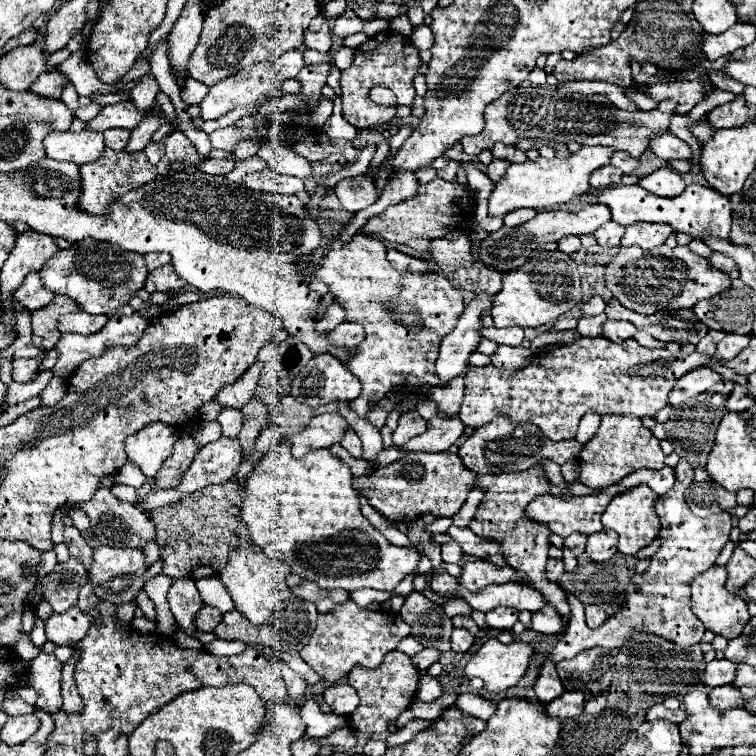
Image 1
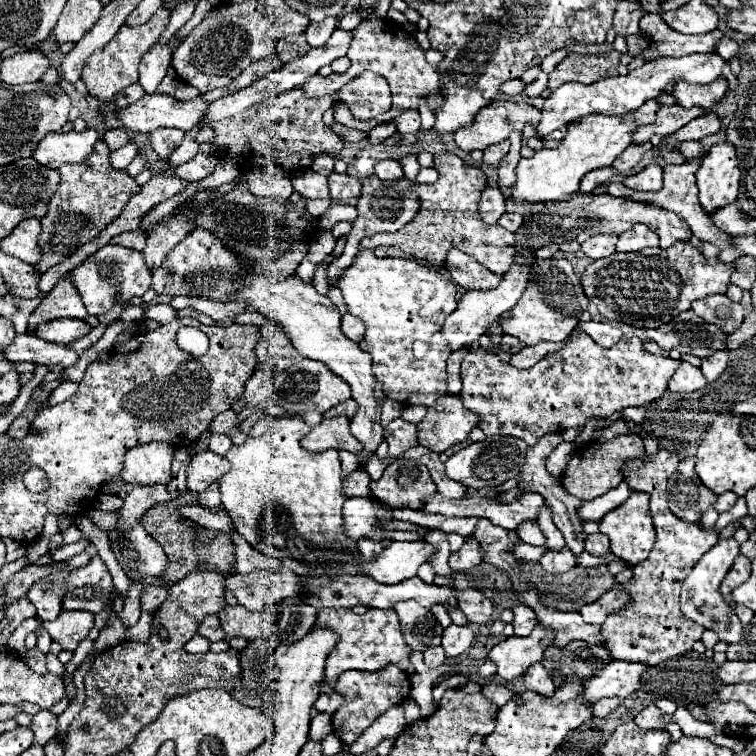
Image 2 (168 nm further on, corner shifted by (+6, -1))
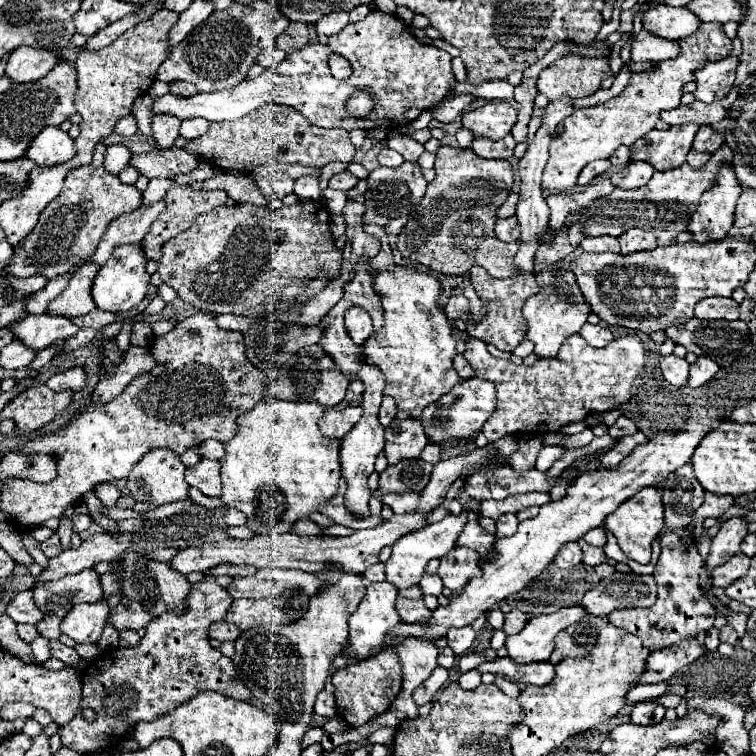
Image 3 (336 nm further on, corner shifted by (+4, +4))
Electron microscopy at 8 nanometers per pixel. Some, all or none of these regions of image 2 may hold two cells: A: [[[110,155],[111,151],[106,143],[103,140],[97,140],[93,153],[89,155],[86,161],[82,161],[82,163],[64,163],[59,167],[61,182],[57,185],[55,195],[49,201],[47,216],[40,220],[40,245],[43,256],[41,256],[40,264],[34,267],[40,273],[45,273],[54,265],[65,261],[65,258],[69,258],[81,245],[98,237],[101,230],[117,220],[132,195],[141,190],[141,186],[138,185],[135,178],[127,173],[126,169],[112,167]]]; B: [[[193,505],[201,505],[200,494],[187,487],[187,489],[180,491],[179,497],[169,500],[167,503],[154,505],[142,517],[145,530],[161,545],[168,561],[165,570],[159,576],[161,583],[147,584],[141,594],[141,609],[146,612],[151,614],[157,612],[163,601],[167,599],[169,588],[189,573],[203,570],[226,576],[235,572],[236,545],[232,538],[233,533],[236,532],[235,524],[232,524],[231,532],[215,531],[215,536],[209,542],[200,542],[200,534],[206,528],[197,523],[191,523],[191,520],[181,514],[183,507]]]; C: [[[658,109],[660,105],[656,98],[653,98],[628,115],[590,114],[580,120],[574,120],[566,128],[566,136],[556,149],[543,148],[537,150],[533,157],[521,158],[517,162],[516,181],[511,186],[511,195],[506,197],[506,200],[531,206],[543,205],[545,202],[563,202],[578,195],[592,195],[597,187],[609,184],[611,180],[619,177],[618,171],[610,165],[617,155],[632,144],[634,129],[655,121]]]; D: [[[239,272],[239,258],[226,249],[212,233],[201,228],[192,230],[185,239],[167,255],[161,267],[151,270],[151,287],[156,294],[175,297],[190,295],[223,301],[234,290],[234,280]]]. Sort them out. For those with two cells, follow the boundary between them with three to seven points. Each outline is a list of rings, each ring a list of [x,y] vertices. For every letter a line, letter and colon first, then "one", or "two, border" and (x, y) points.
A: one
B: one
C: two, border (609, 166), (595, 168), (587, 172), (579, 181), (580, 194)
D: one

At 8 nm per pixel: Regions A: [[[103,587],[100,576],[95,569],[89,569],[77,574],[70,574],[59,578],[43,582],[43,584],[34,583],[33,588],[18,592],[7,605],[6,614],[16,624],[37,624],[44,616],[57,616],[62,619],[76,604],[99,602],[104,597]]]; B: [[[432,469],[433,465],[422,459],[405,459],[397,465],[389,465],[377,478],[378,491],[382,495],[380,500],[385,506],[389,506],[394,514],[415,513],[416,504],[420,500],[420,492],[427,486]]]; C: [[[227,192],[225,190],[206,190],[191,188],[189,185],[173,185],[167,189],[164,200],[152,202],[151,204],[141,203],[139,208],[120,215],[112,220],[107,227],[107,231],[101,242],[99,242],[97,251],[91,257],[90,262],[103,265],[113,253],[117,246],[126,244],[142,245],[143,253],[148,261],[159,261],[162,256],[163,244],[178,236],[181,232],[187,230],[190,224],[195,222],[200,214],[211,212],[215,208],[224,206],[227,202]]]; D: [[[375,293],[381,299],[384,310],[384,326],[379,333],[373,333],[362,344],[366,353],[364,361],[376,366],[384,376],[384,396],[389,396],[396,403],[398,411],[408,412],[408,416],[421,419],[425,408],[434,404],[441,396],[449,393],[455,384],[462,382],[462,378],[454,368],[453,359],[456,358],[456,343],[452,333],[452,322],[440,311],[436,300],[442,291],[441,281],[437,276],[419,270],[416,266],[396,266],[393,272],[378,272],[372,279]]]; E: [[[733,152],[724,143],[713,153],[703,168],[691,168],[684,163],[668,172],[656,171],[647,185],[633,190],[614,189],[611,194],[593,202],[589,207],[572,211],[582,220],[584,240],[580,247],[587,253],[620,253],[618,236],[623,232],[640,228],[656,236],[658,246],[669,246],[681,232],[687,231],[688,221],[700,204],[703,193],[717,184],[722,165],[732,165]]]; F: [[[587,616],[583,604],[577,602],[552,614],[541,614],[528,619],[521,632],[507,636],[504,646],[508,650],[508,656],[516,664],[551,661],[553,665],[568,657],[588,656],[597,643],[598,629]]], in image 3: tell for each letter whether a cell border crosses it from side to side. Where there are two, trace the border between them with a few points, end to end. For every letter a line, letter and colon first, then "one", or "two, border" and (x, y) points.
A: two, border (31, 589), (32, 602), (44, 615)
B: two, border (419, 493), (389, 492), (381, 494)
C: two, border (164, 200), (163, 210), (151, 222), (148, 230), (139, 242), (140, 244)
D: one
E: two, border (585, 236), (608, 234), (617, 237)
F: two, border (586, 618), (582, 617), (570, 623), (554, 638), (553, 649), (549, 656), (550, 660)

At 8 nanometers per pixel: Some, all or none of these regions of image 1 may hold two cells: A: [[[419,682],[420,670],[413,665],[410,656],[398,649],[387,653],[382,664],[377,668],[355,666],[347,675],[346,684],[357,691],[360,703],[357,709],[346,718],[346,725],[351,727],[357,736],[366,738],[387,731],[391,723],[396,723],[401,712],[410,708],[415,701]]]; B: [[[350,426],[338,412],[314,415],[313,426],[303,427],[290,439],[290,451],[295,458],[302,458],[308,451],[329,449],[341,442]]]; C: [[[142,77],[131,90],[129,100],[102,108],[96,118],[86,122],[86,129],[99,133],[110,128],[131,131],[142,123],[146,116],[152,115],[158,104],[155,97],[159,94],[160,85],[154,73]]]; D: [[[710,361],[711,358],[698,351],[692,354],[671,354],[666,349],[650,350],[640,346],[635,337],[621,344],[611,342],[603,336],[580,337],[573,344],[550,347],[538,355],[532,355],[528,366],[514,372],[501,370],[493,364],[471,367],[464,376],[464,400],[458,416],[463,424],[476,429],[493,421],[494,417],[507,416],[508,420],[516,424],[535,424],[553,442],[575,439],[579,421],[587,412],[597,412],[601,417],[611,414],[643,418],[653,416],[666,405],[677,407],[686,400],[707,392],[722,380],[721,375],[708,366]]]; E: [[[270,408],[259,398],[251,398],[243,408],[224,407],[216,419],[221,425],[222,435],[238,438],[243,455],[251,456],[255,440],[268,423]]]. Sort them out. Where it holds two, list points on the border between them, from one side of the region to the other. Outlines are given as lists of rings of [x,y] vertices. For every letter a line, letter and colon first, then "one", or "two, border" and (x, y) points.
A: one
B: one
C: two, border (129, 99), (139, 110), (145, 110), (149, 107), (153, 108)
D: two, border (707, 365), (699, 365), (681, 375), (668, 392), (667, 404)
E: two, border (240, 409), (241, 426), (237, 434), (238, 437)

